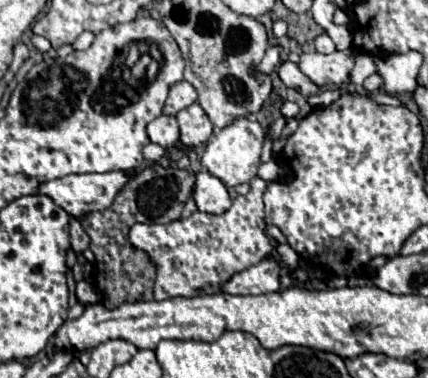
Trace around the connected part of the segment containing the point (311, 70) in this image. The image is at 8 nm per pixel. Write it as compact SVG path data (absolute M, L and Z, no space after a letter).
M336 50L332 54L320 54L320 52L304 52L300 56L298 68L320 88L326 86L340 86L346 84L350 78L350 70L354 66L354 50Z

